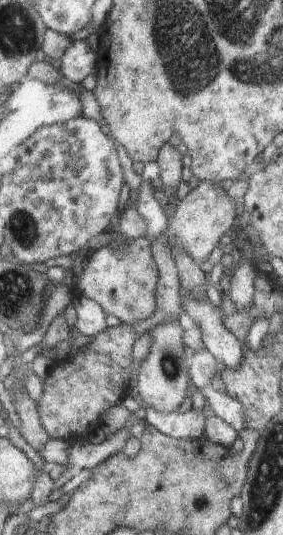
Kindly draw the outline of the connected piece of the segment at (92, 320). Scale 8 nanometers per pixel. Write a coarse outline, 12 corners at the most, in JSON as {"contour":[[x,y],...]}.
{"contour":[[85,296],[76,309],[77,338],[88,340],[105,328],[106,313]]}

